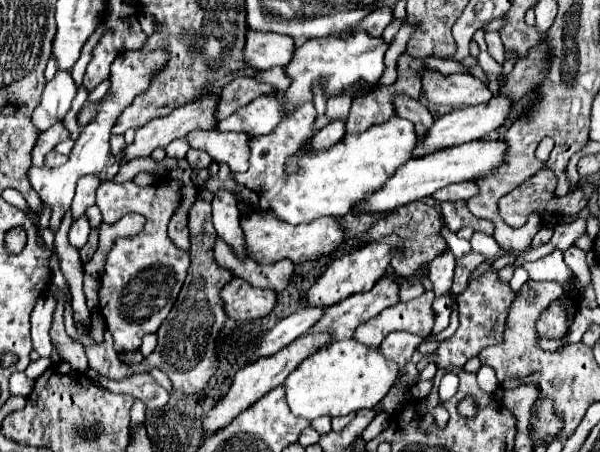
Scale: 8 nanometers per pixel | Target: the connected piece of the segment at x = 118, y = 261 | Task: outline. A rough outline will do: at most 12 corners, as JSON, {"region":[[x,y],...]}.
{"region":[[103,181],[103,223],[145,217],[99,277],[115,351],[137,351],[169,315],[189,253],[167,237],[175,181]]}

